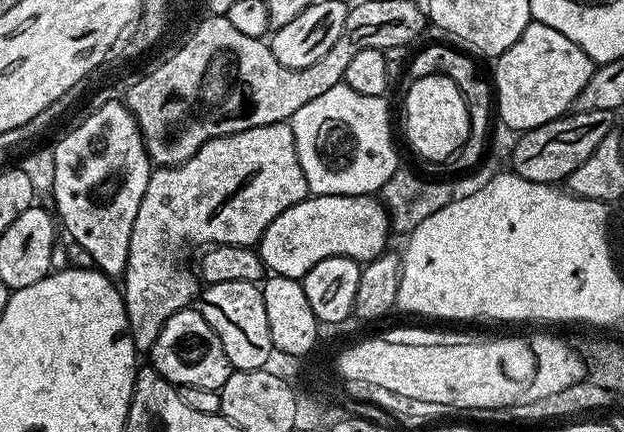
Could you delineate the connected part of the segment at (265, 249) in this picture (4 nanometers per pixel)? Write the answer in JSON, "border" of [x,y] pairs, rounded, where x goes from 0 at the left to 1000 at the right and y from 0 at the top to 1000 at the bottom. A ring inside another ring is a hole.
{"border":[[[495,451],[471,470],[426,535],[413,560],[425,625],[444,641],[486,646],[516,600],[559,595],[588,609],[623,574],[625,523],[615,468],[596,451]]]}

